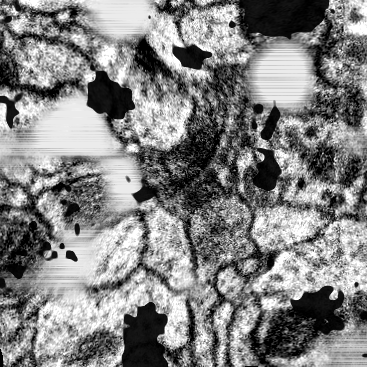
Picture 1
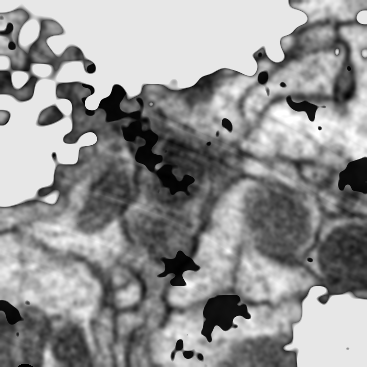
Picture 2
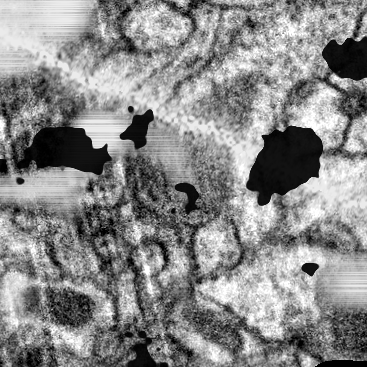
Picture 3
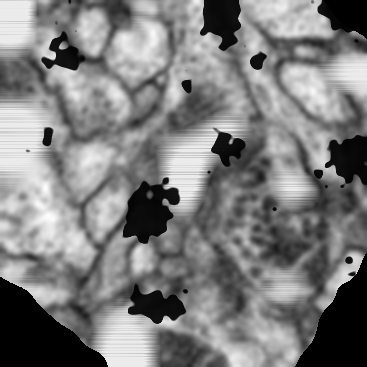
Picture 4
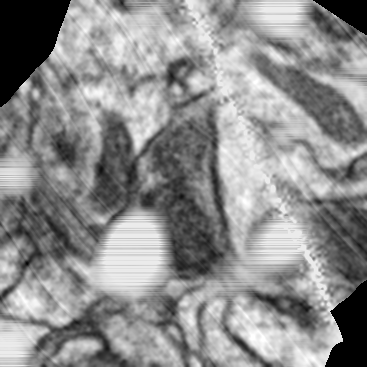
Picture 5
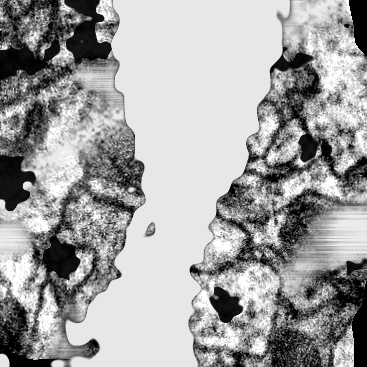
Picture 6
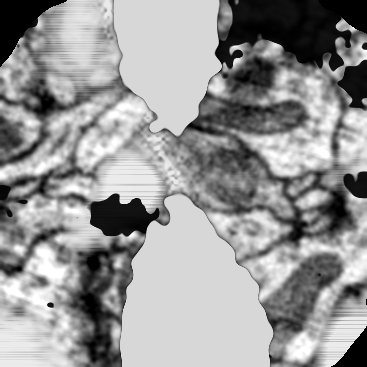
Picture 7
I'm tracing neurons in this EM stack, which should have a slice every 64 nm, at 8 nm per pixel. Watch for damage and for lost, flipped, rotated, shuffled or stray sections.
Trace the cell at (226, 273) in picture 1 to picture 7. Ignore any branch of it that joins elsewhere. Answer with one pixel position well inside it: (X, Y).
(314, 197)

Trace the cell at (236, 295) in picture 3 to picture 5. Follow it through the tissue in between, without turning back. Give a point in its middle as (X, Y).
(335, 115)

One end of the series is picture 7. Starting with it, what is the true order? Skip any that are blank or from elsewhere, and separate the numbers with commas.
7, 5, 2, 1, 6, 4, 3

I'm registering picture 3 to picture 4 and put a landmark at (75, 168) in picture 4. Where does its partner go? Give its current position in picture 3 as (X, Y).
(273, 234)

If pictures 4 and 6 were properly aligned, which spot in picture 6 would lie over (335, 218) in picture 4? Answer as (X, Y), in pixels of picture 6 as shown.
(0, 91)

